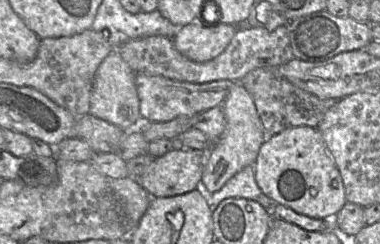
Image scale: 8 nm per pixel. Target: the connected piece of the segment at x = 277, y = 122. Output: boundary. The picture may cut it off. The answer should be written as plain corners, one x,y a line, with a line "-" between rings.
261,67
248,72
240,81
254,100
258,115
268,136
287,128
310,126
317,128
325,113
339,99
321,99
283,77
277,67

